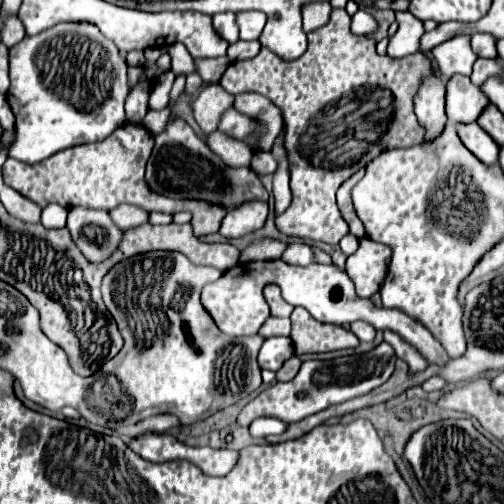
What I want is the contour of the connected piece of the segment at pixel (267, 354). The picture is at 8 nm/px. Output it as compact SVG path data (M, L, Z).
M273 336L267 338L261 346L259 352L259 366L267 368L271 372L277 372L285 360L289 360L293 356L293 344L291 338L285 336Z

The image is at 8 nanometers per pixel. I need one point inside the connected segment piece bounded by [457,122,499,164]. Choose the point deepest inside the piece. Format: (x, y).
(476, 139)

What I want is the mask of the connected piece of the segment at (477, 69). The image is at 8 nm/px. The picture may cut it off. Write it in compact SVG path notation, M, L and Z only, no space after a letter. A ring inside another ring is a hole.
M479 58L475 64L473 64L473 72L471 72L471 82L475 86L481 86L489 76L497 76L501 74L503 68L501 64L497 64L497 60L485 60L485 58Z

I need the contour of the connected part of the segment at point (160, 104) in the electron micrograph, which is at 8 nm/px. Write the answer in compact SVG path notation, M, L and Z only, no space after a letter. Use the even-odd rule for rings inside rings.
M163 54L157 60L157 66L161 68L161 80L157 80L149 96L149 110L163 110L169 104L169 90L175 80L175 74L169 72L169 54Z

